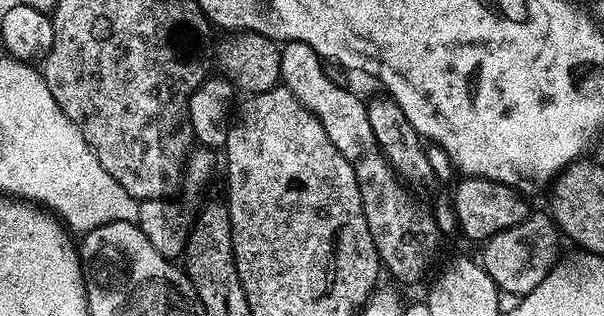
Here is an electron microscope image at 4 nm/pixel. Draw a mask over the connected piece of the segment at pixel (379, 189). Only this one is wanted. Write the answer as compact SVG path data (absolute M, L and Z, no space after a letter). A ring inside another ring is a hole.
M288 41L281 49L282 84L317 120L325 127L325 135L333 139L333 147L349 159L357 175L361 199L365 207L365 223L369 223L369 235L377 247L382 266L399 281L413 283L419 280L435 261L441 234L435 222L435 214L427 209L406 189L404 182L387 161L387 156L379 150L373 127L369 127L369 115L364 98L342 89L323 70L324 62L319 54L300 41Z

